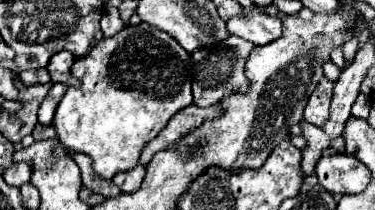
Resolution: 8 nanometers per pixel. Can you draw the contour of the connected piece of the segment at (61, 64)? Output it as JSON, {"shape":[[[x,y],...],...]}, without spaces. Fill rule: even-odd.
{"shape":[[[67,51],[55,53],[49,59],[49,65],[47,65],[47,71],[49,71],[51,81],[53,83],[65,83],[65,85],[79,85],[79,81],[69,71],[69,67],[71,67],[73,61],[75,61],[75,57],[71,53],[67,53]]]}

